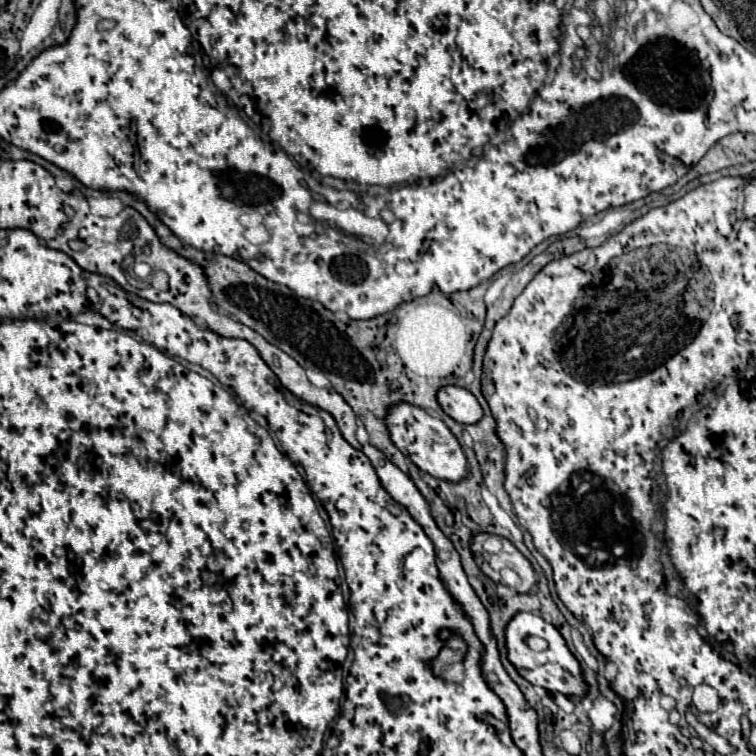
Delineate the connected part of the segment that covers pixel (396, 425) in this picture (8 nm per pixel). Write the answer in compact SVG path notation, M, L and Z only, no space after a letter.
M398 402L398 406L392 406L386 414L386 428L390 432L390 440L394 442L394 446L402 454L406 454L422 472L428 472L434 478L450 482L458 482L468 476L466 456L458 440L452 436L452 432L440 418L430 416L426 410L414 404Z

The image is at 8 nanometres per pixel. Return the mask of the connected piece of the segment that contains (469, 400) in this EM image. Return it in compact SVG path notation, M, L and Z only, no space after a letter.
M442 386L436 392L442 410L460 424L476 424L482 418L482 408L474 394L460 386Z

